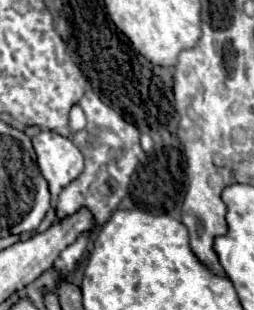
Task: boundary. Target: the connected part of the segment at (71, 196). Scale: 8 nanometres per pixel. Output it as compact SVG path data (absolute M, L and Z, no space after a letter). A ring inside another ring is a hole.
M88 90L84 94L84 98L80 100L80 106L86 114L88 126L84 130L76 132L72 142L76 142L76 146L80 146L80 152L86 158L86 166L84 166L84 172L80 174L80 178L76 178L76 182L70 182L60 192L54 224L76 214L76 210L80 210L80 208L88 208L92 212L94 230L96 230L110 218L110 214L118 208L122 198L128 194L130 178L136 170L136 164L140 164L146 156L140 146L138 128L134 124L126 122L124 118L120 118L120 114L114 112L110 106L106 106L96 96L94 90Z

